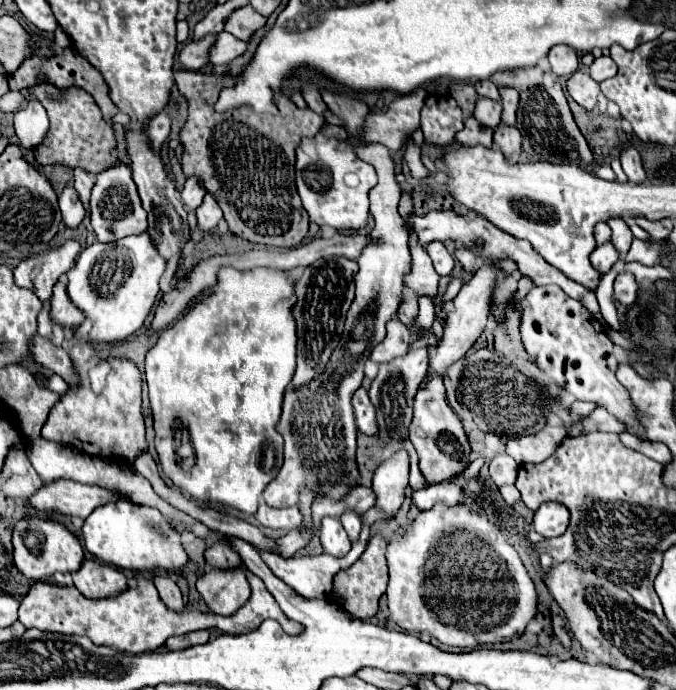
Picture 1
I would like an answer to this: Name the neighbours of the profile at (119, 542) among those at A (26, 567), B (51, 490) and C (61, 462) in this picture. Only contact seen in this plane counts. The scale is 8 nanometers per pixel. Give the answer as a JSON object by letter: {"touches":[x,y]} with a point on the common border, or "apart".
{"A":{"touches":[82,543]},"B":{"touches":[101,506]},"C":{"touches":[147,505]}}

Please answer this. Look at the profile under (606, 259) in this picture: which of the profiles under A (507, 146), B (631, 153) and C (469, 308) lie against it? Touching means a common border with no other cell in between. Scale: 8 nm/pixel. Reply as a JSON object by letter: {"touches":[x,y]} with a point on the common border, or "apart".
{"A":"apart","B":"apart","C":"apart"}

